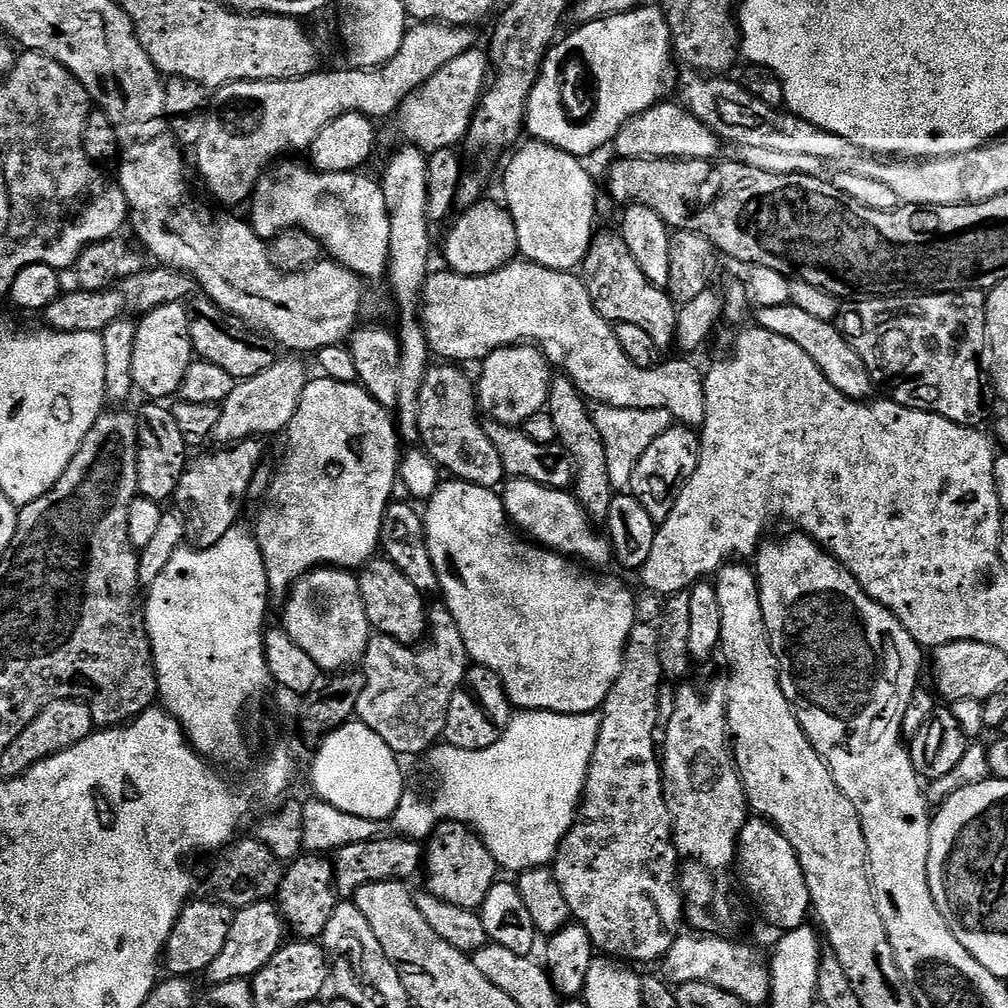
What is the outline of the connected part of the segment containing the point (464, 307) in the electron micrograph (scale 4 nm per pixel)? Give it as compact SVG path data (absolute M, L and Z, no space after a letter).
M517 258L485 276L459 276L451 270L429 275L422 297L422 320L428 334L428 345L444 362L483 362L494 350L525 342L538 346L540 351L563 375L576 383L577 390L589 401L619 408L666 410L673 421L684 426L699 426L706 418L704 372L691 364L691 359L668 360L653 368L643 368L626 356L618 344L615 327L598 312L587 283L576 277L575 271L563 272Z

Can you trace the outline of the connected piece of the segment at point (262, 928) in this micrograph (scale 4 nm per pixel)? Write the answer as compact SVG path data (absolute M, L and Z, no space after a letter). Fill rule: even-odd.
M271 899L255 902L253 905L239 909L232 917L230 934L226 934L226 946L222 946L222 954L210 962L206 973L209 985L225 984L231 980L248 980L278 954L278 950L286 943L286 921L280 913L280 905Z

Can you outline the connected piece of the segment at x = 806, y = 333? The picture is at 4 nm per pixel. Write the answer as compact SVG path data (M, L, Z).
M791 302L780 306L757 307L755 311L755 323L758 327L762 330L770 330L774 334L782 334L792 342L798 342L798 346L802 346L802 350L806 350L806 354L814 358L818 370L826 374L830 386L834 386L852 400L867 401L873 395L871 394L872 388L874 389L872 375L866 370L858 350L854 350L852 343L835 323L818 318Z

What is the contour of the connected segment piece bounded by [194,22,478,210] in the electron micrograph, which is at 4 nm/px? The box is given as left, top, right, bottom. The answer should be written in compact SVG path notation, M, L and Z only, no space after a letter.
M416 22L404 33L398 54L394 54L394 58L390 58L379 68L349 66L341 72L317 70L297 80L243 80L219 89L214 96L214 111L207 121L204 133L200 135L199 144L194 148L200 176L204 179L209 194L220 203L217 205L228 210L236 210L239 204L247 205L252 193L260 185L261 178L277 161L287 157L284 156L287 152L306 151L323 132L325 135L331 129L335 120L351 112L360 112L369 118L388 116L392 111L395 113L416 89L421 88L434 74L438 74L438 70L442 70L446 62L454 62L454 58L458 58L460 54L466 54L477 47L478 41L472 32L475 31L468 26Z

